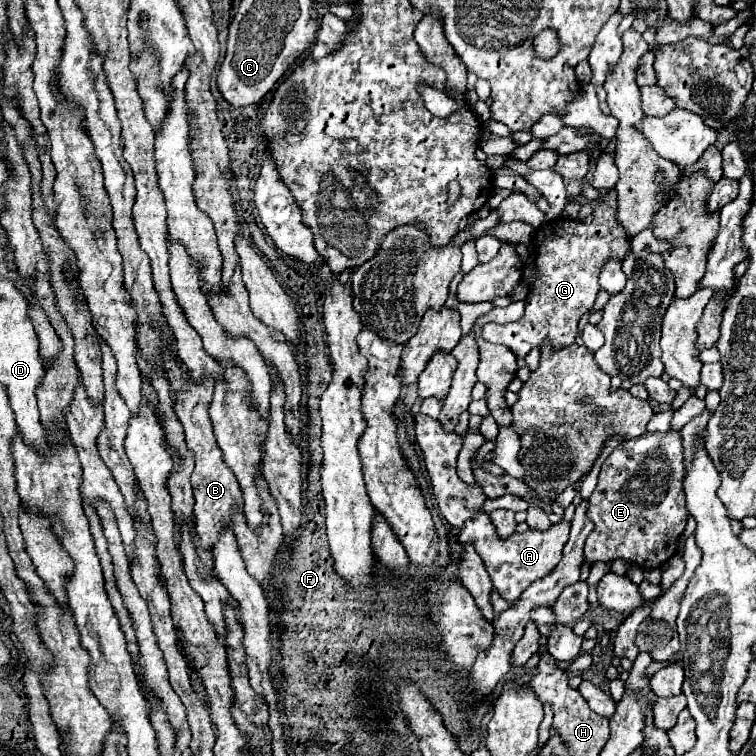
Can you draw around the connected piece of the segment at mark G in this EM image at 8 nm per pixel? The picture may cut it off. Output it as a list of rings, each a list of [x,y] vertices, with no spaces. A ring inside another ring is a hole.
[[[611,188],[601,198],[601,204],[593,210],[591,224],[583,224],[579,220],[569,218],[555,218],[553,224],[541,224],[535,234],[537,278],[529,286],[523,318],[505,326],[487,324],[483,328],[483,338],[487,342],[507,346],[517,358],[525,358],[531,348],[543,348],[543,344],[549,344],[553,350],[571,346],[577,336],[579,318],[587,310],[591,310],[601,290],[597,282],[601,268],[611,258],[625,260],[627,256],[629,242],[625,238],[623,228],[619,228],[615,220],[615,210],[617,198],[615,188]],[[579,268],[583,268],[583,272]]]

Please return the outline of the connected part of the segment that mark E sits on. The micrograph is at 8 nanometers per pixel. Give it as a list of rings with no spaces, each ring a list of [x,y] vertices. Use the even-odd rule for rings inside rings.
[[[647,432],[621,442],[603,462],[597,488],[587,502],[587,516],[591,516],[595,528],[585,540],[585,560],[607,564],[621,558],[651,570],[673,558],[689,518],[681,486],[683,476],[679,432]]]

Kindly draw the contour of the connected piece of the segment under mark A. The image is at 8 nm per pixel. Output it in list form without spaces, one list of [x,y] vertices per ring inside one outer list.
[[[481,512],[468,519],[460,530],[459,541],[461,543],[472,544],[483,562],[485,568],[491,576],[493,588],[507,600],[515,602],[525,588],[529,588],[535,580],[551,574],[555,570],[555,564],[559,564],[563,546],[569,538],[569,522],[557,522],[549,530],[539,532],[539,530],[525,530],[521,534],[511,534],[509,538],[499,538],[495,532],[495,526],[491,524],[489,516]]]

